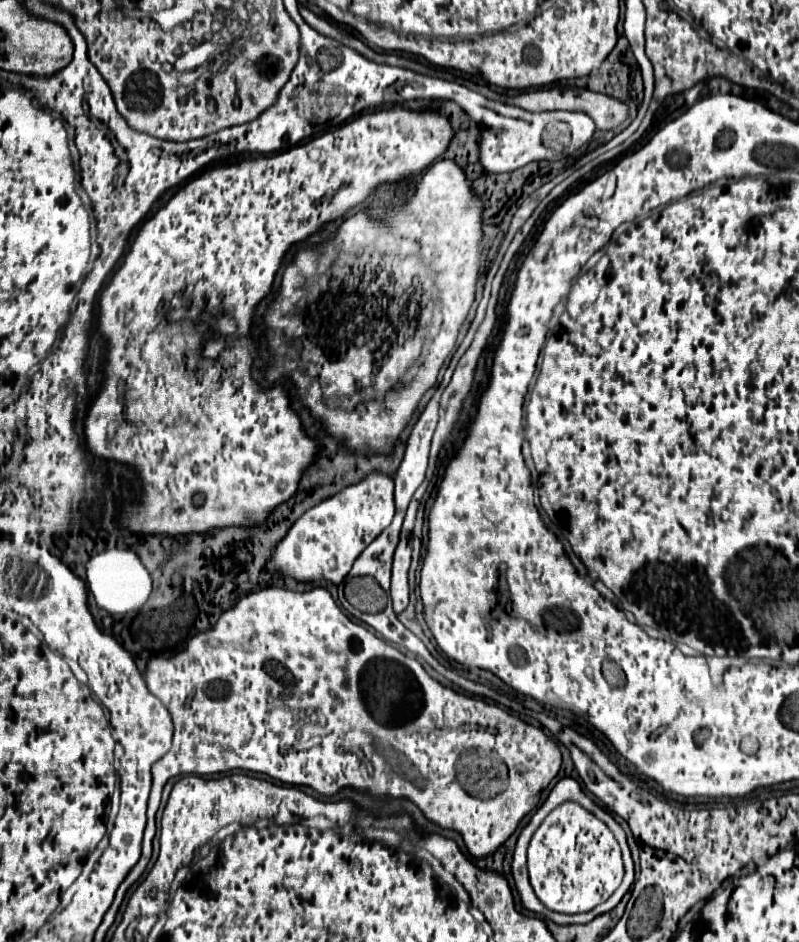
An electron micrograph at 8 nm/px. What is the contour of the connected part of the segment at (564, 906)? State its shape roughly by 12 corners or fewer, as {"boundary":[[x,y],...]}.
{"boundary":[[577,802],[531,838],[537,898],[593,910],[623,880],[617,840]]}

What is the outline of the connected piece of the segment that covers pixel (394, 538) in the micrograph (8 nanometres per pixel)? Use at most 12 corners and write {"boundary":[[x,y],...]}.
{"boundary":[[403,516],[361,552],[349,578],[369,574],[391,586],[393,554]]}

